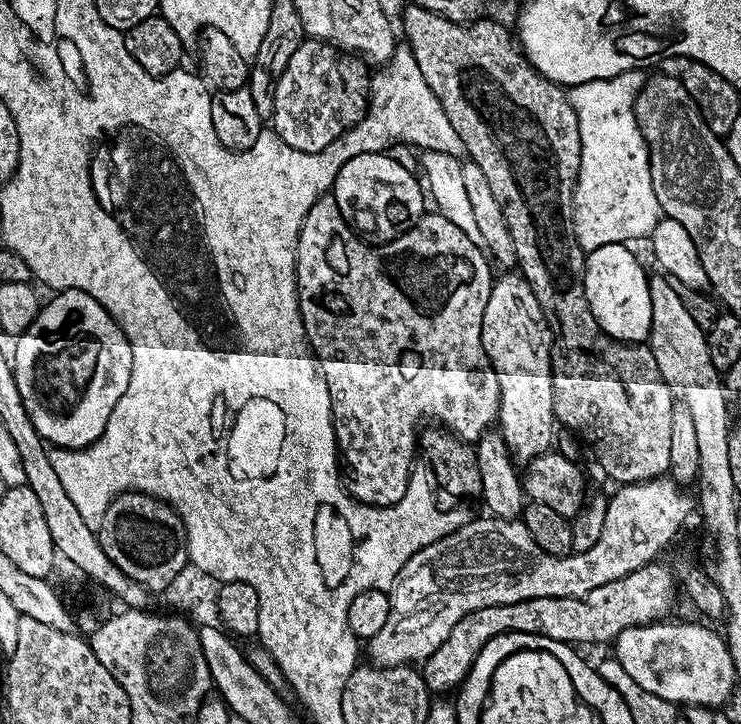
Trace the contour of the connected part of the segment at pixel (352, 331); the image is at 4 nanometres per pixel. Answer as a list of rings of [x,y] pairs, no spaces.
[[[325,194],[318,198],[318,202],[314,202],[314,206],[310,206],[296,243],[296,297],[300,299],[300,317],[304,323],[304,332],[308,335],[309,345],[318,361],[320,375],[324,377],[330,394],[336,447],[342,461],[346,487],[353,500],[370,504],[373,508],[390,508],[404,497],[406,486],[413,479],[412,459],[418,456],[418,429],[421,427],[420,419],[424,415],[433,416],[436,419],[433,421],[439,422],[465,442],[479,440],[497,423],[500,414],[498,374],[482,346],[482,314],[486,314],[486,302],[490,298],[490,290],[494,283],[491,267],[493,268],[493,265],[485,249],[470,242],[466,233],[458,230],[458,226],[454,226],[450,218],[441,216],[439,211],[432,210],[421,216],[419,225],[408,231],[405,236],[373,246],[367,239],[357,235],[352,225],[344,221],[335,196]]]

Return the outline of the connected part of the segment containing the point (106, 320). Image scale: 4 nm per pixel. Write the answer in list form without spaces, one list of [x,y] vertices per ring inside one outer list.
[[[66,288],[55,293],[52,301],[41,307],[32,319],[32,325],[15,337],[16,349],[11,349],[12,373],[22,394],[22,406],[30,414],[34,430],[38,430],[45,445],[57,448],[89,448],[106,430],[118,398],[130,386],[132,351],[126,334],[116,324],[116,319],[90,294],[77,288]]]

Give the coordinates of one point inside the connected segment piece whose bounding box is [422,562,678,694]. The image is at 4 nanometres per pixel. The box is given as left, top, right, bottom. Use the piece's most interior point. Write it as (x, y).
(647, 596)

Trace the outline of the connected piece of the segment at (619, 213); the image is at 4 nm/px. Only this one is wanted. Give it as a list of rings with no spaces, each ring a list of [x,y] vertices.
[[[623,72],[614,78],[591,80],[571,85],[567,89],[568,100],[578,114],[582,154],[580,173],[576,179],[576,193],[572,199],[572,217],[575,234],[586,252],[607,244],[633,242],[639,236],[647,237],[662,219],[660,203],[650,182],[650,158],[648,147],[636,121],[636,96],[644,89],[645,73]]]

